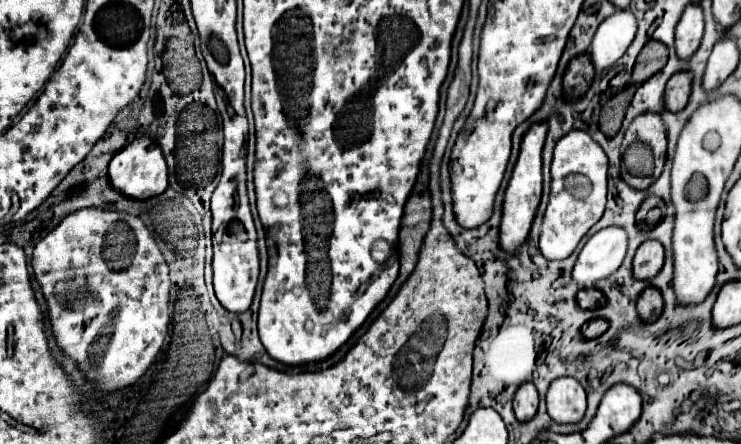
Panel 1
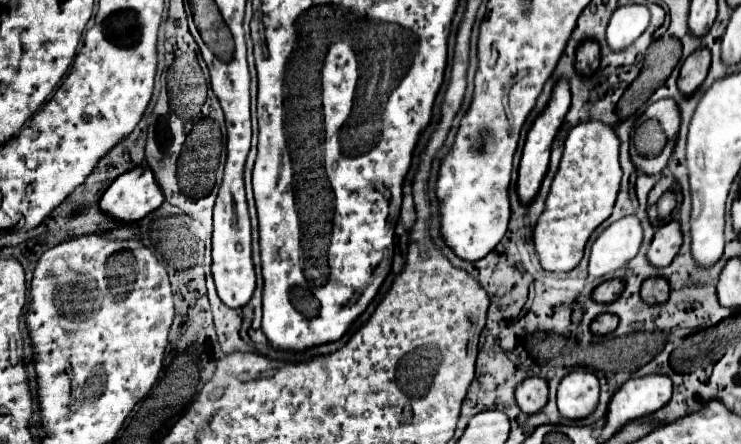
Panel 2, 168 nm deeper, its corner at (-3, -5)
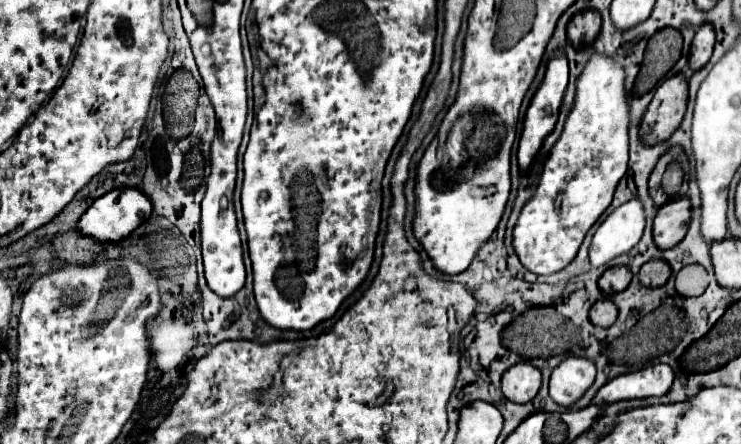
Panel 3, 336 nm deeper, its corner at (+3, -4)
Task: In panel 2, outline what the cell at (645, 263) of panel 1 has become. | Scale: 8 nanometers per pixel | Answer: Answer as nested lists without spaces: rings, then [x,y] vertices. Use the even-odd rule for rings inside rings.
[[[670,220],[668,224],[662,224],[656,230],[654,240],[650,244],[650,250],[648,250],[650,264],[654,264],[656,268],[668,266],[674,260],[674,256],[678,254],[680,246],[682,246],[680,222],[678,220]]]

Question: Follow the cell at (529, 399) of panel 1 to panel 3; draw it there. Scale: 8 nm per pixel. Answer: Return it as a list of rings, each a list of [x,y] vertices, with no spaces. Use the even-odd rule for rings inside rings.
[[[518,363],[502,375],[502,393],[512,403],[528,403],[538,395],[540,371],[530,363]]]

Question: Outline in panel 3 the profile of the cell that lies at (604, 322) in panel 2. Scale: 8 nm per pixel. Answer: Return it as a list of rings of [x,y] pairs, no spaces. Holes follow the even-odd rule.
[[[598,301],[590,309],[590,321],[598,327],[610,327],[618,317],[618,309],[612,301]]]

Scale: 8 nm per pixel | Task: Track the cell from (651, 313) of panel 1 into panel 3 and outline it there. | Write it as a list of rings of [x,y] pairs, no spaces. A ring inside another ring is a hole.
[[[648,261],[646,265],[642,265],[638,277],[640,277],[640,283],[644,283],[644,287],[662,287],[668,277],[670,277],[670,267],[666,261]]]

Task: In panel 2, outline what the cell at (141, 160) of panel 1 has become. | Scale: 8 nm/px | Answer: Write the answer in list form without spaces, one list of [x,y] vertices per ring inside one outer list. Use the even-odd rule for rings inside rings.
[[[148,166],[118,176],[100,200],[100,210],[120,222],[136,222],[156,210],[164,196]]]

